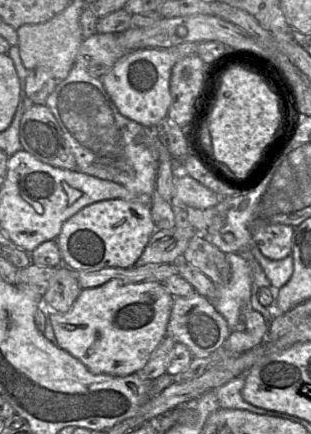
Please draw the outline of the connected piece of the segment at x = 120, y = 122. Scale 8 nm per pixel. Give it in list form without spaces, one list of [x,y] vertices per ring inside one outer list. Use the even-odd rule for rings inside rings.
[[[74,65],[68,76],[57,83],[45,104],[55,116],[63,138],[76,159],[77,171],[118,183],[141,198],[133,201],[146,201],[150,207],[157,160],[147,146],[138,143],[138,136],[145,132],[145,128],[120,114],[101,78]]]

